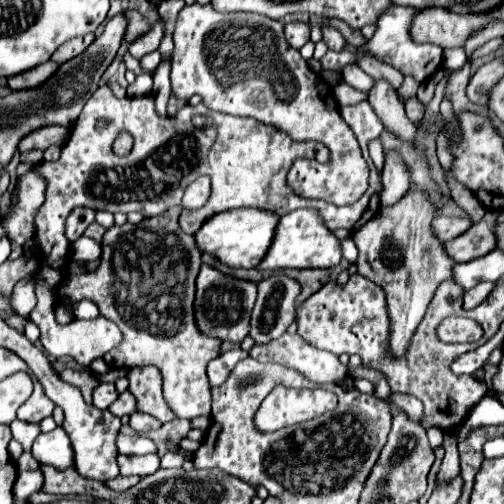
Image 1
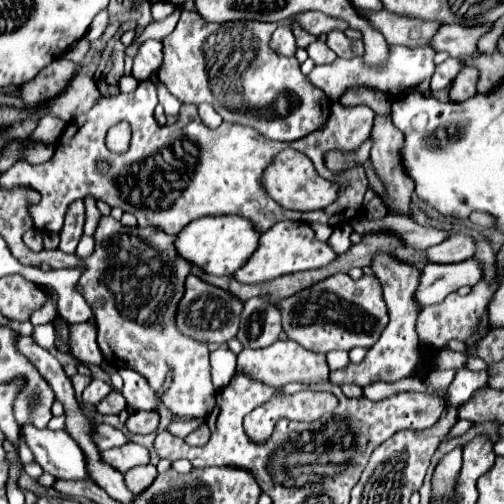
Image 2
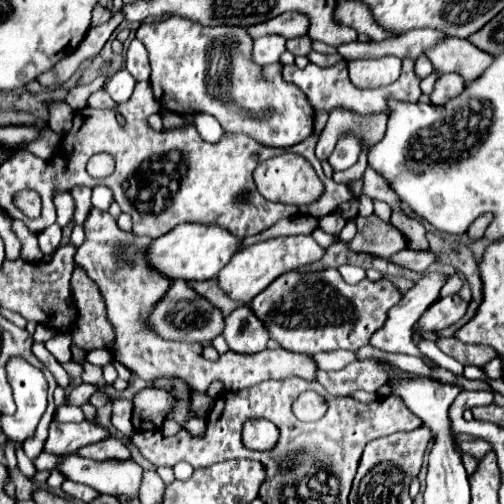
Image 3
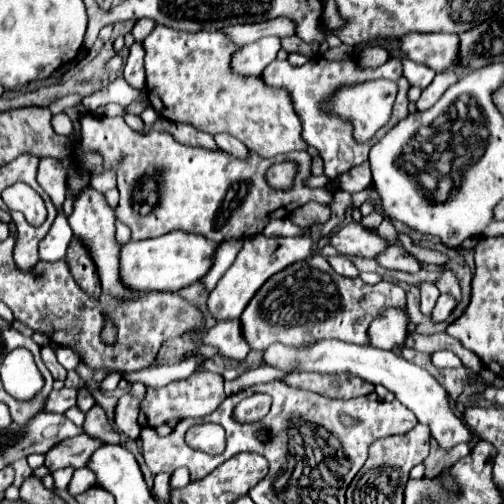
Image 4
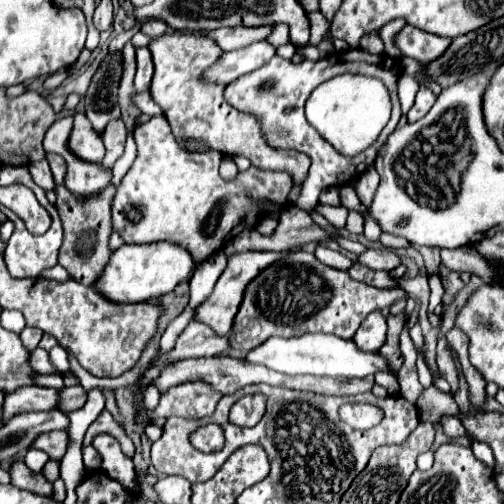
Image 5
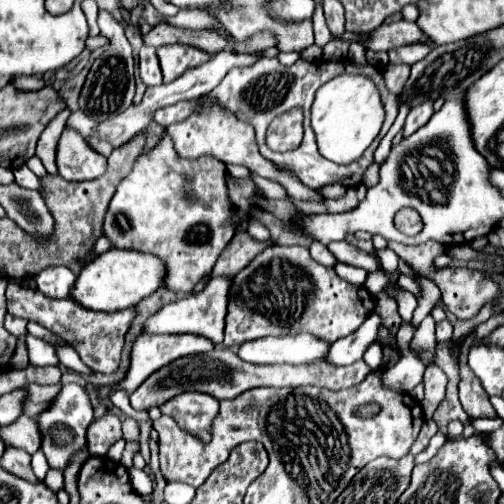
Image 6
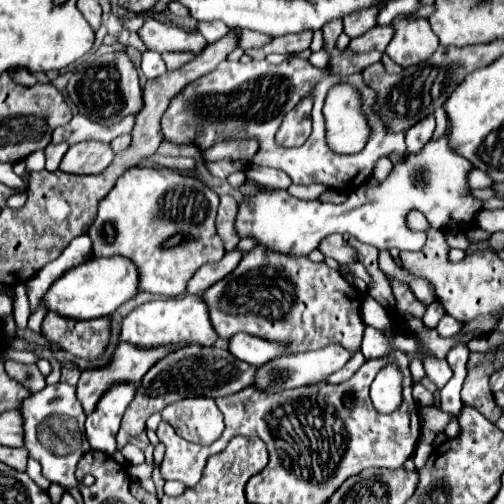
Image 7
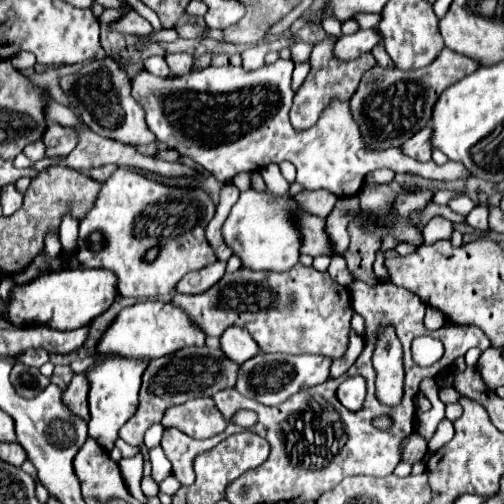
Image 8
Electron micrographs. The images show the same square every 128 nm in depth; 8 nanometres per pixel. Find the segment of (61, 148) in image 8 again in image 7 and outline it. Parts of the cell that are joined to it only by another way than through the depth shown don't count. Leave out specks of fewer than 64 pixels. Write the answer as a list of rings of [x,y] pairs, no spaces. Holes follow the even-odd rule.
[[[76,114],[66,126],[60,126],[52,134],[52,142],[68,142],[68,144],[78,144],[84,140],[98,140],[98,142],[110,142],[120,134],[130,134],[134,128],[136,116],[126,116],[118,124],[112,126],[102,126],[92,120],[88,120],[82,114]]]

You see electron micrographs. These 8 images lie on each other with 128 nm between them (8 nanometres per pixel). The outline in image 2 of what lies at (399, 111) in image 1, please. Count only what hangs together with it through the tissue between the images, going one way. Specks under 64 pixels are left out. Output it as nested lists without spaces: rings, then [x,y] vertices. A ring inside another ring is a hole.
[[[376,116],[372,128],[372,166],[382,176],[388,198],[382,198],[384,204],[392,204],[398,210],[408,210],[408,202],[412,198],[414,186],[410,176],[404,172],[404,164],[400,160],[400,150],[404,146],[404,134],[392,124],[388,116]]]

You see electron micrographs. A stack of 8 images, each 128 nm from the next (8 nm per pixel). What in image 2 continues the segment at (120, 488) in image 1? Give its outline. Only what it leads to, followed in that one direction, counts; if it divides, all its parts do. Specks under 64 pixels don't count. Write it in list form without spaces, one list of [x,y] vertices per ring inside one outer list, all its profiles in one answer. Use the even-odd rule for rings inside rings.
[[[152,464],[136,466],[124,474],[124,484],[128,484],[128,490],[132,494],[140,494],[142,490],[146,490],[152,484],[156,474],[158,474],[156,466],[152,466]]]

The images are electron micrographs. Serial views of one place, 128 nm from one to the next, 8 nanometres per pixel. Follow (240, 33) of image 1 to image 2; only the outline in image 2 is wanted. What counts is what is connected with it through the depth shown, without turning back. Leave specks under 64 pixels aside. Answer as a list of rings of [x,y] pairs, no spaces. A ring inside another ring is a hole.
[[[182,10],[174,32],[162,40],[164,62],[158,76],[184,104],[208,102],[226,122],[252,126],[272,140],[300,140],[326,124],[330,100],[308,84],[296,58],[272,52],[270,38],[276,28],[278,24],[258,20],[212,24],[196,10]],[[284,150],[282,154],[278,154],[274,158],[274,162],[268,166],[268,170],[264,172],[264,188],[268,192],[268,196],[272,196],[274,200],[278,200],[280,206],[284,208],[292,208],[292,210],[302,210],[302,208],[314,208],[314,210],[326,208],[336,200],[340,184],[324,180],[312,160],[308,160],[308,156],[300,156],[294,150]]]

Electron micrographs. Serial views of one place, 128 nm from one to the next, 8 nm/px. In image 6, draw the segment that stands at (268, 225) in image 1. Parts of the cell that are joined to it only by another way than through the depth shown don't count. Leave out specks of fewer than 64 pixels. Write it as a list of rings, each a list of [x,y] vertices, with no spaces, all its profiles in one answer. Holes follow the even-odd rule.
[[[110,248],[108,252],[96,256],[84,270],[78,274],[70,296],[90,310],[100,312],[118,312],[124,308],[136,306],[142,298],[154,294],[160,286],[164,286],[164,262],[158,256],[136,252],[136,250],[120,250]]]

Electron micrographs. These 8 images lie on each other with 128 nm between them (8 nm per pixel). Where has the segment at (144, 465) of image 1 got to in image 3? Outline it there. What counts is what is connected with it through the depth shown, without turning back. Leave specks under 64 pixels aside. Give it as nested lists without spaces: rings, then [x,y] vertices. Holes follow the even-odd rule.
[[[108,438],[108,440],[102,440],[98,444],[90,444],[90,446],[84,446],[80,448],[76,454],[84,456],[84,458],[92,458],[92,460],[130,460],[130,450],[128,446],[118,440],[118,438]]]

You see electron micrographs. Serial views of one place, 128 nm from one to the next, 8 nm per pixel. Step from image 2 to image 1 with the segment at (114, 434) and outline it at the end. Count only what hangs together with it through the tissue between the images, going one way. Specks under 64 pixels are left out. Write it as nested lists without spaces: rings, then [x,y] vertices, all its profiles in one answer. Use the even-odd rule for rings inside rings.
[[[132,434],[132,436],[118,436],[116,440],[120,454],[136,454],[136,456],[144,456],[144,454],[156,454],[158,448],[156,444],[142,434]]]

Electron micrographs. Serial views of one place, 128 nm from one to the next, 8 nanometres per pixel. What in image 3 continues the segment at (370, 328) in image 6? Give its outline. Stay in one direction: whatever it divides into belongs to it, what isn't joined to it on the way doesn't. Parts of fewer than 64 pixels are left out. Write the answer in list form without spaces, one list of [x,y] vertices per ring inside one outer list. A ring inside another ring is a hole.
[[[426,272],[426,274],[402,296],[400,304],[394,306],[394,308],[388,312],[386,324],[376,332],[376,336],[370,338],[370,346],[380,348],[380,350],[386,350],[386,352],[398,352],[398,354],[408,354],[430,360],[416,348],[416,344],[414,344],[414,340],[412,340],[412,334],[414,334],[414,332],[412,332],[412,326],[414,326],[414,322],[424,314],[424,310],[426,310],[428,306],[432,306],[432,304],[440,298],[440,290],[442,290],[442,286],[446,284],[446,280],[448,280],[448,276],[442,274],[442,272]]]

